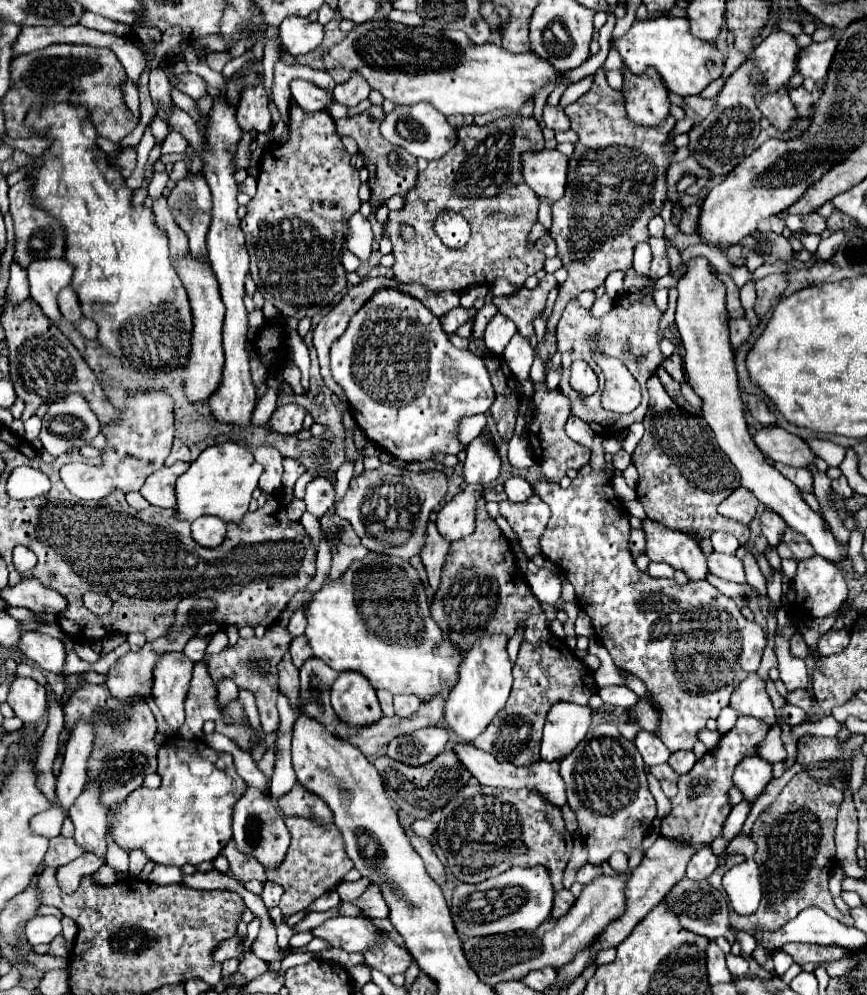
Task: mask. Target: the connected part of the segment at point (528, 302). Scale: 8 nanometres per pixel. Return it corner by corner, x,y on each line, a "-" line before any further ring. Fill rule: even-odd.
546,274
538,288
534,290
528,290
528,288
522,288
518,294
512,294
512,296
496,296
494,298
494,304
498,306
498,310
510,318
516,326
518,326
518,332
526,338
530,338
534,334
534,318
538,318
546,306
546,296
548,292
556,286
556,280
552,274

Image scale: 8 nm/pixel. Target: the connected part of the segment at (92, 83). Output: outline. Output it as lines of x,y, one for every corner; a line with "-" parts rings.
52,44
48,48
28,52
22,56
16,56
10,64
10,80
12,88
4,96
4,124
6,124
6,134
14,140
18,138
30,138
36,136
36,132
26,126
26,116
30,110
40,112
40,108
48,104
58,104
58,102
68,102
68,104
82,104
88,110
88,120
94,124
96,132
112,142
120,142
124,136
128,136
136,126
138,120
132,116
128,106
122,100
122,90
120,82
126,78
126,72
122,64
116,60
116,54
108,48
92,48
92,46
80,46
80,44

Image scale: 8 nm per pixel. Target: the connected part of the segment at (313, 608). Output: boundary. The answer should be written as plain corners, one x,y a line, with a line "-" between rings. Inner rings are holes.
370,552
364,560
352,562
346,574
316,592
314,600
306,608
306,616
306,638
312,646
314,656
324,660
336,672
360,672
376,690
384,688
392,694
414,694
422,702
428,702
434,694
448,696
448,692
456,686
462,656
458,652
454,656
434,652
438,644
446,644
444,634
432,620
428,598
418,572
406,560

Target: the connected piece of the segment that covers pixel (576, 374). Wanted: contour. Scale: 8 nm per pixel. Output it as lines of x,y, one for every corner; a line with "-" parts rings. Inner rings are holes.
574,360
570,366
570,386
582,396
592,396
596,392
596,374
584,360

